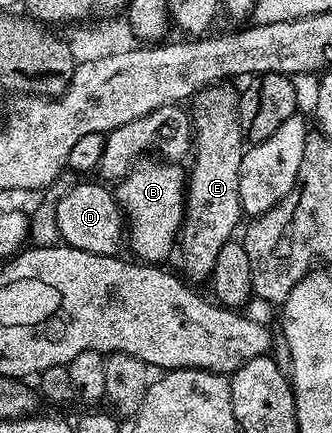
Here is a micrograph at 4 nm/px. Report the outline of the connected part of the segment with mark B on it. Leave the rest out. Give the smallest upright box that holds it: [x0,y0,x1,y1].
[116,160,188,264]

